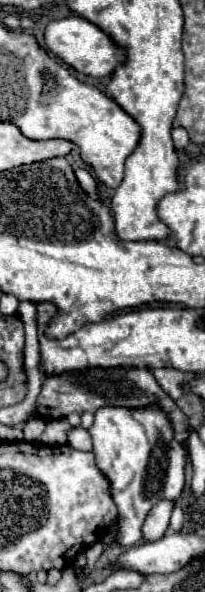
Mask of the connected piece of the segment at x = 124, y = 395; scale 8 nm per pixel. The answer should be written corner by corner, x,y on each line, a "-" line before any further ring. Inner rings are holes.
90,367
84,371
64,371
60,375
44,375
42,391
36,399
36,411
42,419
62,419
70,413
94,413
98,407
104,405
126,405
126,407
146,407
152,403
160,403
162,409
170,415
170,421
176,431
176,439
186,443
188,439
188,419
176,407
176,403
160,389
150,369
140,367

